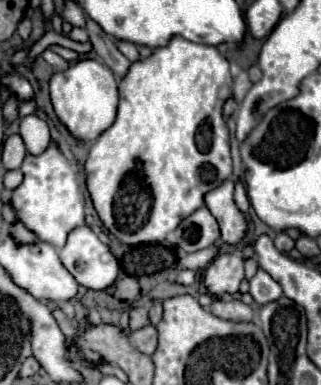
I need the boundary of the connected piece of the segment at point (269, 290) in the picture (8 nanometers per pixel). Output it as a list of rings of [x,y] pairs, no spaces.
[[[258,270],[256,276],[250,280],[250,294],[258,306],[266,306],[270,302],[276,302],[282,296],[282,290],[276,280],[264,274],[264,270]]]

